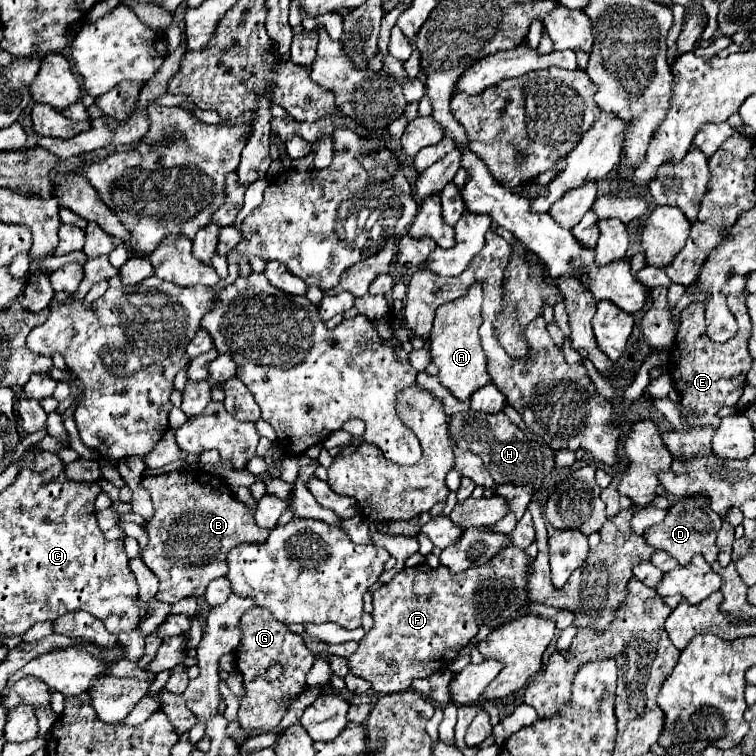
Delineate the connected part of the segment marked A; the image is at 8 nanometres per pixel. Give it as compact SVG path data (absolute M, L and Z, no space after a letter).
M473 283L467 295L451 303L439 305L435 311L433 329L429 335L433 363L439 369L439 379L445 387L451 389L451 393L457 399L469 399L471 393L475 393L479 387L491 383L491 377L487 373L487 359L485 359L481 339L479 339L481 299L483 299L483 289L479 283Z

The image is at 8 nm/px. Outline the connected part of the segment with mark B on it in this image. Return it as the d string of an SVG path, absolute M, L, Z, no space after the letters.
M173 469L147 477L143 487L151 493L155 515L145 523L149 543L141 551L141 557L159 579L155 599L161 603L173 605L185 597L203 597L213 579L225 577L225 557L231 547L267 541L269 531L255 525L253 511L237 501L225 481L217 477L199 477L189 469Z

